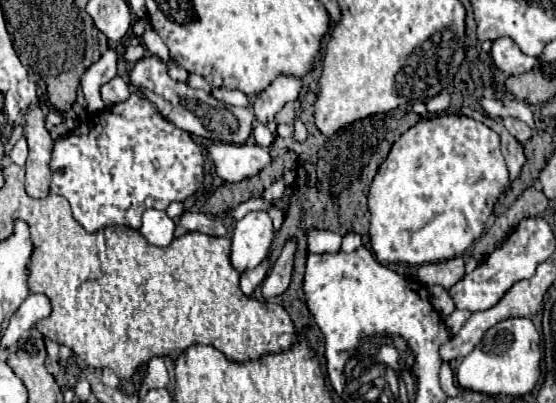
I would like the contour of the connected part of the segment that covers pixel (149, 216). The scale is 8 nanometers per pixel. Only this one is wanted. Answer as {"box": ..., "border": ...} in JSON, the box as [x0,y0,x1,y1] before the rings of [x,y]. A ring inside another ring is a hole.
{"box":[139,210,175,246],"border":[[[145,210],[143,212],[143,226],[139,228],[139,232],[145,236],[145,240],[153,246],[169,246],[173,240],[173,230],[175,230],[175,222],[161,210]]]}

